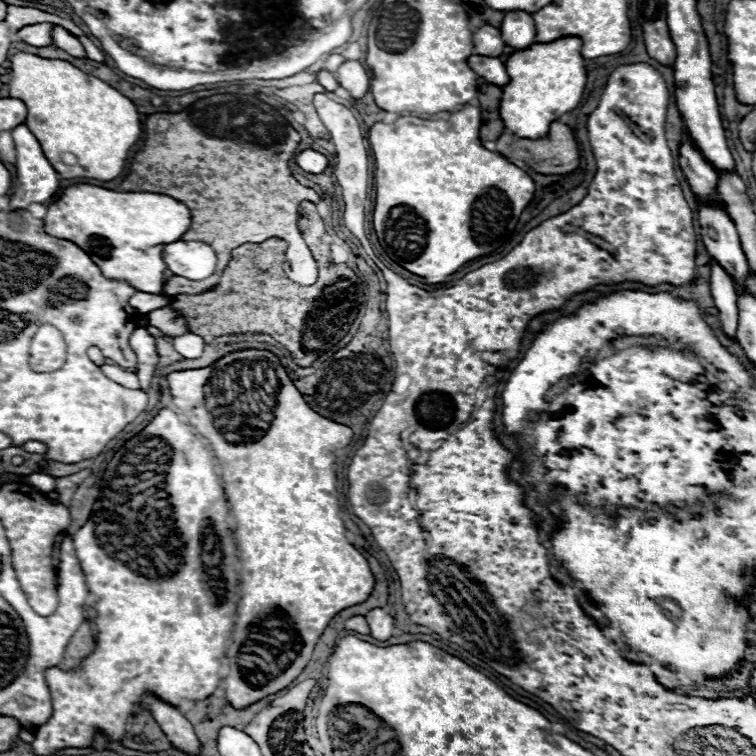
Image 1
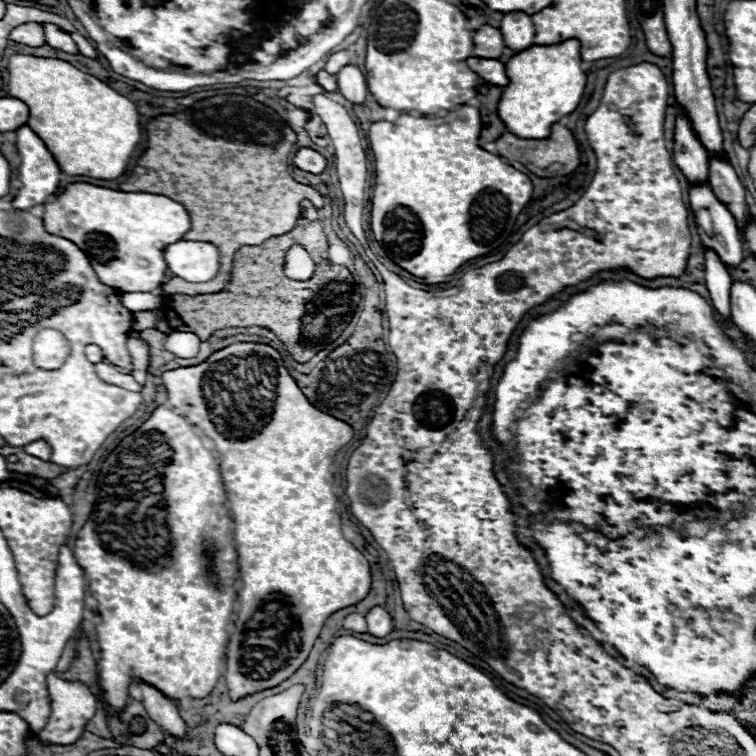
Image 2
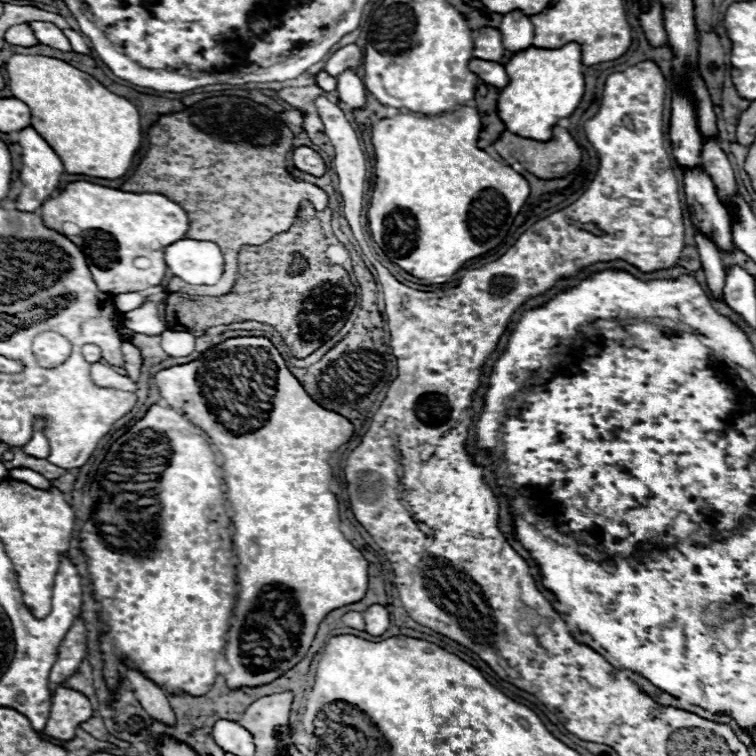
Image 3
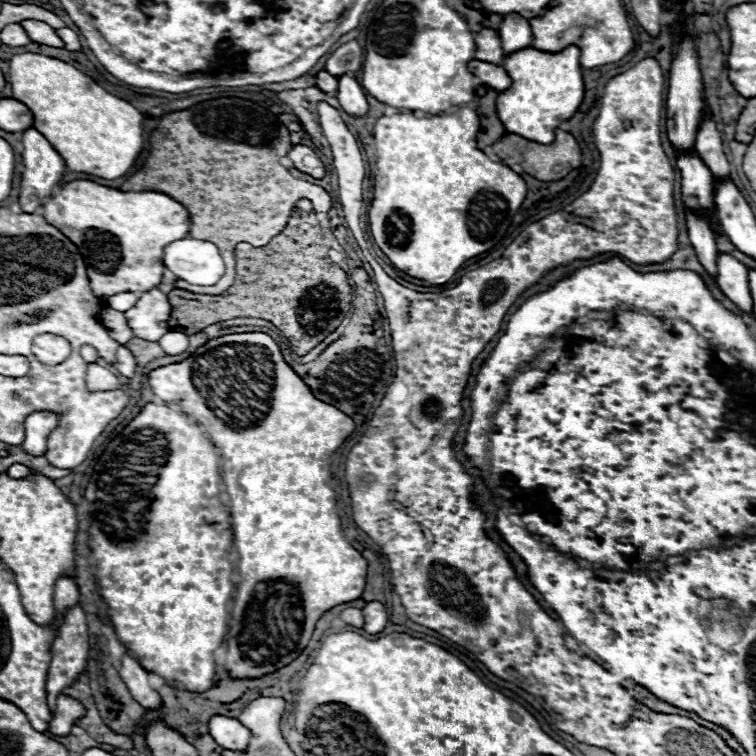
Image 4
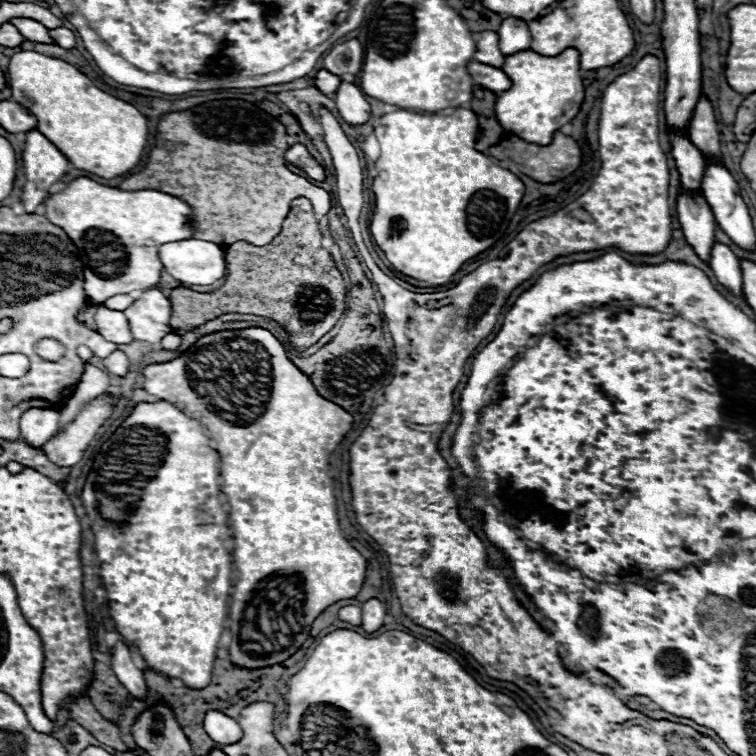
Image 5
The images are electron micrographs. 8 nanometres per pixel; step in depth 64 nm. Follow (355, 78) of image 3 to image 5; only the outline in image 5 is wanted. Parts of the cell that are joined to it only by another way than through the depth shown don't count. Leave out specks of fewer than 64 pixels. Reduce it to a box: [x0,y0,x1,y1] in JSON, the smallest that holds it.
[336,82,370,124]

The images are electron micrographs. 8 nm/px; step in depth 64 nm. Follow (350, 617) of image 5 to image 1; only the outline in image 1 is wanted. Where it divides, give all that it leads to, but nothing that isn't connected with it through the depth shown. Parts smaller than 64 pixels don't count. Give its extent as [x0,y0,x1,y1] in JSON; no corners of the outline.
[346,616,370,634]

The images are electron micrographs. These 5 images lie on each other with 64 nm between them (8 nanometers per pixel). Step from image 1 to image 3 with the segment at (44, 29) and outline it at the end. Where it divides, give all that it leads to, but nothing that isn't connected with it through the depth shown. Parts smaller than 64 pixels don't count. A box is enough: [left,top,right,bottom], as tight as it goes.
[6,24,38,46]

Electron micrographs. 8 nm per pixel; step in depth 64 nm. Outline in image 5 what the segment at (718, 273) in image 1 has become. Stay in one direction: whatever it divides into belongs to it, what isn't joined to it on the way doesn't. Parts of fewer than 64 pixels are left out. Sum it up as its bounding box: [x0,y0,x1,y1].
[678,194,714,262]

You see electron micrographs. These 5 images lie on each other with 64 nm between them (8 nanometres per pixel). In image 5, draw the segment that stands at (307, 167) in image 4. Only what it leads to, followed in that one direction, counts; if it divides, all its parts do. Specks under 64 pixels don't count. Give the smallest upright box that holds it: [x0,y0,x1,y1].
[286,144,324,180]

